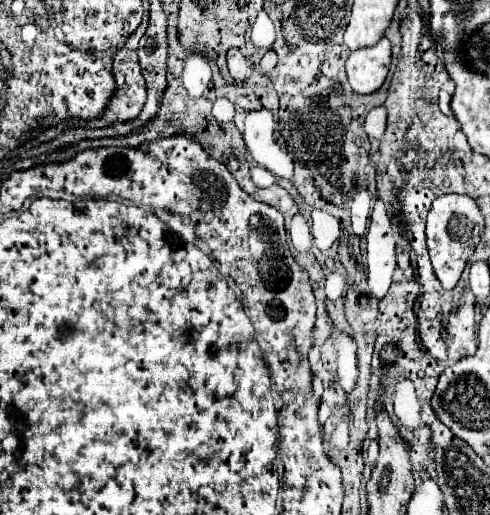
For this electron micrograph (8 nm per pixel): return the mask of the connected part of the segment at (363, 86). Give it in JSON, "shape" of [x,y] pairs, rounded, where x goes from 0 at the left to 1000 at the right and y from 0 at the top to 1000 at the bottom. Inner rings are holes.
{"shape":[[[782,70],[765,89],[716,101],[708,117],[712,163],[729,183],[757,183],[778,171],[798,124],[798,82]]]}

